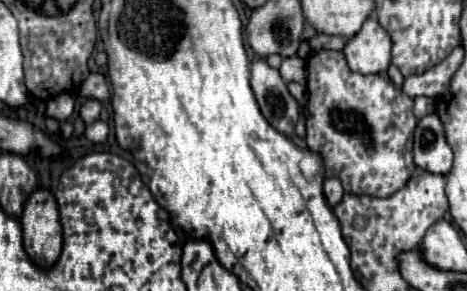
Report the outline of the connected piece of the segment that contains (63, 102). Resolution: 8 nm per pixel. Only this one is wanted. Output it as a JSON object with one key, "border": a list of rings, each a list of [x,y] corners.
{"border":[[[61,93],[61,95],[47,101],[45,117],[57,119],[57,121],[67,121],[73,113],[73,105],[75,105],[75,101],[73,101],[71,93]]]}

